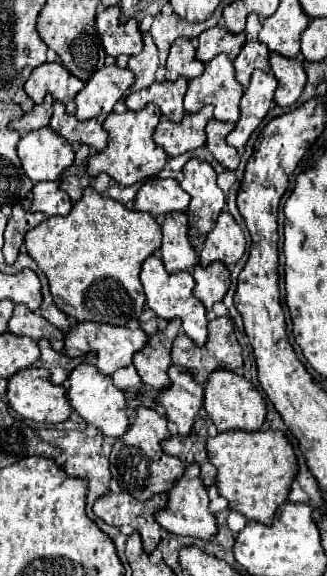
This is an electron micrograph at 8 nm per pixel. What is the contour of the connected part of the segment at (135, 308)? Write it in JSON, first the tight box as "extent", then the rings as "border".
{"extent":[25,187,161,327],"border":[[[87,187],[83,191],[83,197],[73,205],[69,215],[45,219],[37,227],[27,231],[25,247],[37,263],[37,267],[49,279],[53,301],[65,315],[77,321],[95,321],[123,327],[129,321],[139,319],[139,315],[143,313],[145,293],[139,281],[139,271],[141,263],[161,247],[161,237],[161,227],[149,213],[127,209],[111,197],[105,197]]]}

